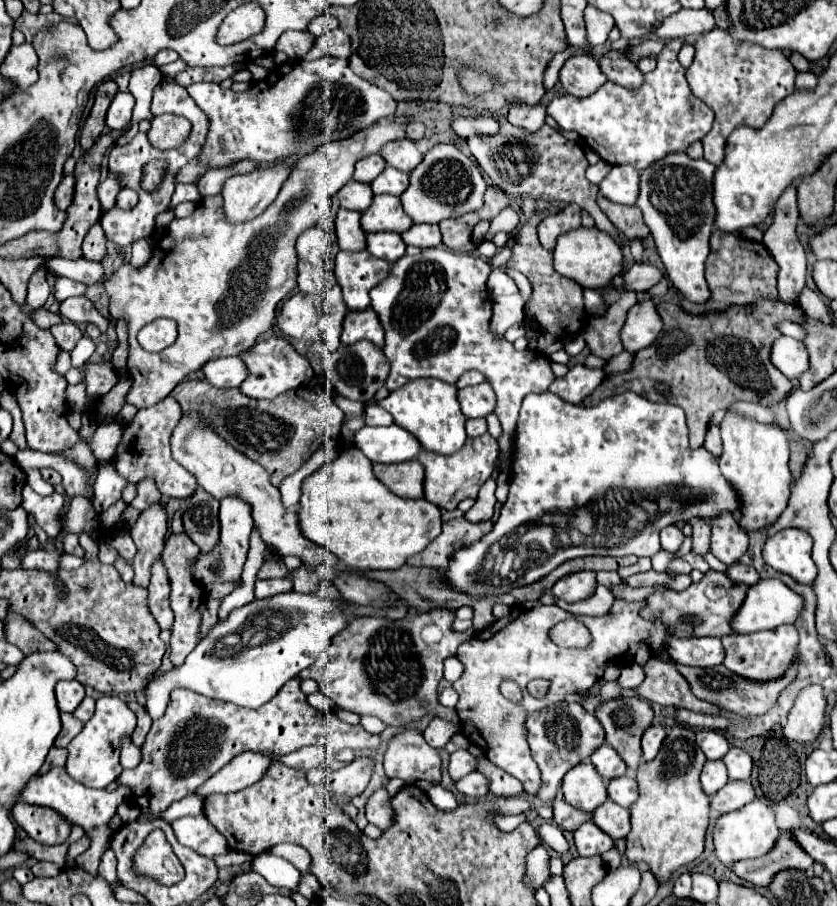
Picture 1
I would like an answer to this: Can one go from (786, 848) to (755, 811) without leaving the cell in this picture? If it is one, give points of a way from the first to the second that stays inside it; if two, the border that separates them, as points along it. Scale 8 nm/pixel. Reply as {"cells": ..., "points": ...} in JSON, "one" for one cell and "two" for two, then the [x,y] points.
{"cells":"two","points":[[730,866],[742,860],[765,856],[783,834]]}

